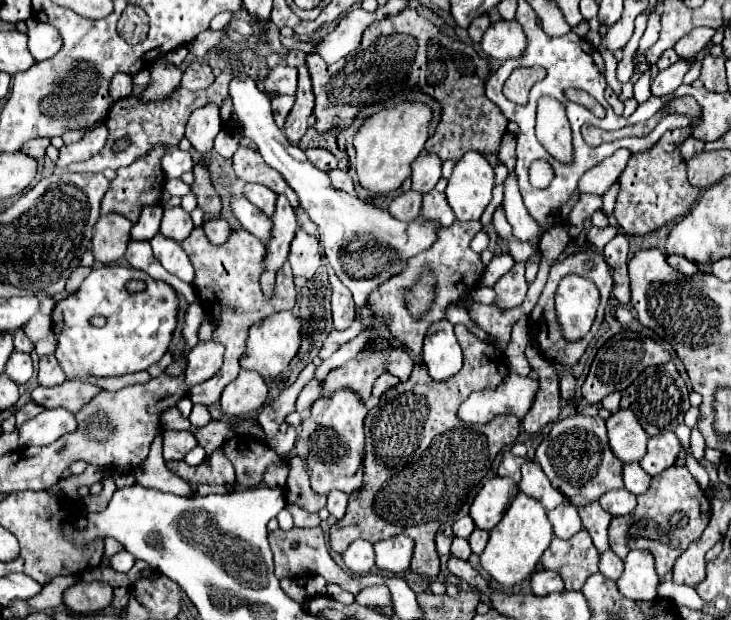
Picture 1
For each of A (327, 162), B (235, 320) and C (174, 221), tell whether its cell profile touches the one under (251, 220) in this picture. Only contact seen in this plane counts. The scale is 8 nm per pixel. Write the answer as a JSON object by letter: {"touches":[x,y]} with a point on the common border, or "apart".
{"A":"apart","B":{"touches":[252,234]},"C":"apart"}

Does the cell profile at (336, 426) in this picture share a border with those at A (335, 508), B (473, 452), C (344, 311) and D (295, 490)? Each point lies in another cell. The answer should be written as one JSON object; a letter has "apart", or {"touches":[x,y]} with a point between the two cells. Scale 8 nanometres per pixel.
{"A":{"touches":[339,491]},"B":{"touches":[363,454]},"C":"apart","D":{"touches":[308,475]}}

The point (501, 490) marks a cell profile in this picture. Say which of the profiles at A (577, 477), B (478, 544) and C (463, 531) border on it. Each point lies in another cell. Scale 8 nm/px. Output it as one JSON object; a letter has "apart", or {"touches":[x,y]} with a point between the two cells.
{"A":"apart","B":{"touches":[481,529]},"C":{"touches":[472,520]}}

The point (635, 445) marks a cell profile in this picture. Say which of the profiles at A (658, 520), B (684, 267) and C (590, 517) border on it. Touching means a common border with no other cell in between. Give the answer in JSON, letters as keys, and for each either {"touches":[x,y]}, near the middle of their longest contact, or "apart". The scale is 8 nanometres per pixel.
{"A":"apart","B":"apart","C":"apart"}

